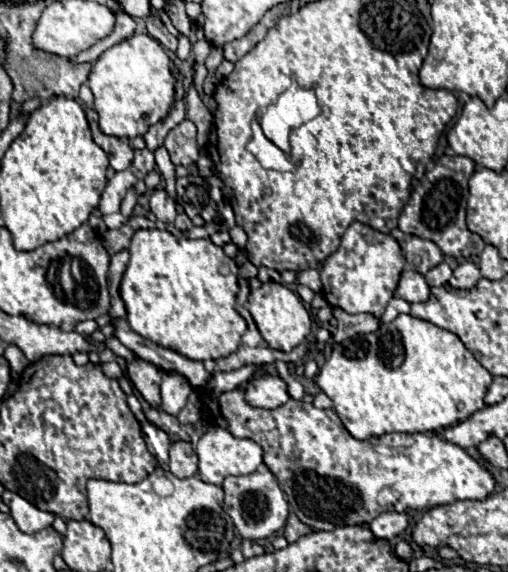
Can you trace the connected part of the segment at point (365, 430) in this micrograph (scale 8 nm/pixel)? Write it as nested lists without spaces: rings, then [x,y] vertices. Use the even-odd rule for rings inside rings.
[[[410,314],[396,316],[396,320],[380,326],[378,332],[370,336],[354,336],[336,344],[328,360],[316,374],[316,384],[334,402],[334,410],[338,412],[342,424],[354,438],[360,440],[386,432],[438,432],[442,428],[454,426],[460,420],[466,420],[476,410],[484,408],[484,394],[490,382],[490,372],[472,356],[472,352],[466,350],[456,334]],[[396,332],[400,334],[400,342],[404,348],[402,360],[398,360],[394,354],[394,338],[382,338],[382,334]]]

